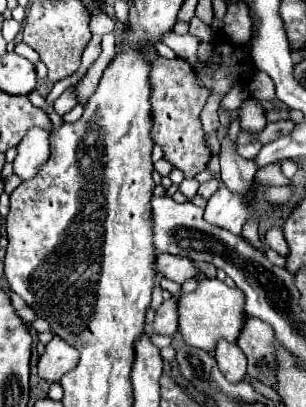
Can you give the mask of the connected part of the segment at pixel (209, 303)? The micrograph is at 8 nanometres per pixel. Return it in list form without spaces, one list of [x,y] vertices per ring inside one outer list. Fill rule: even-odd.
[[[202,278],[194,292],[180,294],[176,298],[176,306],[178,306],[178,332],[182,334],[188,346],[212,352],[218,338],[236,342],[242,328],[242,318],[244,318],[242,290],[228,288],[218,278]]]

